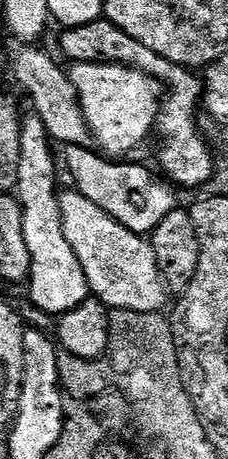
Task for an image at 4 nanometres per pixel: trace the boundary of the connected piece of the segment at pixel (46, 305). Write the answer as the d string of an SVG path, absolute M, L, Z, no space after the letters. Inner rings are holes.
M30 112L21 119L20 133L22 150L16 194L23 208L23 234L32 260L32 272L28 279L30 298L40 311L61 316L89 299L91 286L84 267L81 266L74 248L66 238L62 222L58 170L47 126L35 112Z

